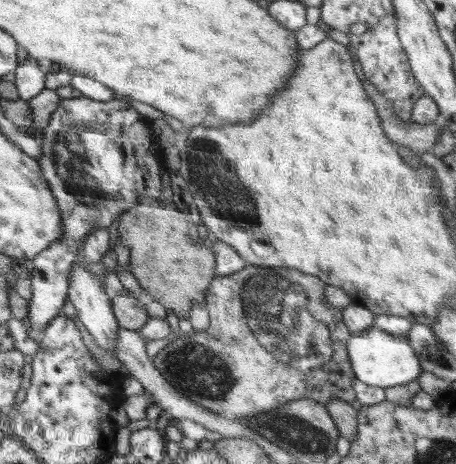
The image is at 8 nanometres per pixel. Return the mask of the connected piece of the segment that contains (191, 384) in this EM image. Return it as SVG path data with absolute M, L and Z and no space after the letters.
M249 264L244 269L220 276L213 279L212 286L206 293L204 305L209 313L210 325L206 331L193 331L186 335L178 336L172 343L168 343L160 353L152 358L156 362L156 367L166 376L166 379L176 387L180 393L184 393L194 400L194 403L202 407L211 409L213 412L228 415L229 417L256 417L268 411L274 411L278 407L284 406L296 399L314 399L320 404L328 403L332 399L352 402L357 399L354 393L354 370L348 353L348 343L352 336L344 319L342 319L342 308L332 306L326 300L326 284L318 279L318 276L302 273L290 266L278 266L270 268L268 266L257 266Z

